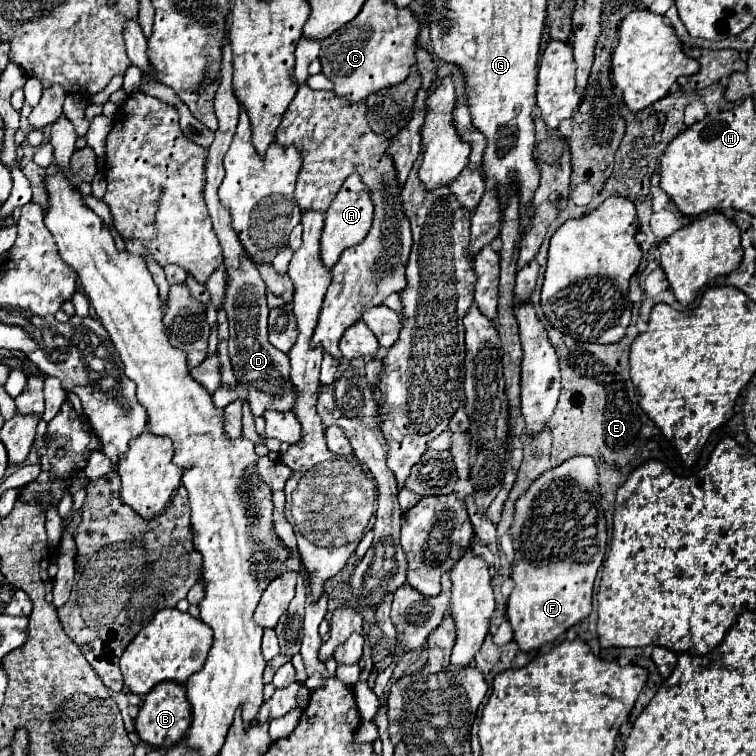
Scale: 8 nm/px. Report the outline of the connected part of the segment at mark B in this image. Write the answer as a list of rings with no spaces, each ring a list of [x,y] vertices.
[[[172,681],[156,685],[144,697],[144,703],[142,703],[142,707],[134,719],[138,737],[154,749],[170,749],[176,743],[180,743],[182,737],[186,735],[190,723],[192,723],[192,711],[190,711],[190,703],[186,699],[186,691],[182,685],[172,683]]]

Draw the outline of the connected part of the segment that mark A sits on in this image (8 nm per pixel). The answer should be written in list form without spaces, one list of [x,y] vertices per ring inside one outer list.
[[[350,175],[344,185],[340,187],[338,195],[334,197],[330,209],[326,211],[326,223],[324,223],[324,231],[322,231],[322,261],[324,265],[330,269],[334,267],[334,263],[338,261],[338,255],[342,255],[342,251],[346,247],[354,247],[358,243],[362,243],[362,239],[368,235],[370,227],[372,227],[372,217],[374,217],[374,209],[372,209],[372,199],[370,199],[370,191],[368,187],[362,183],[360,175]]]

